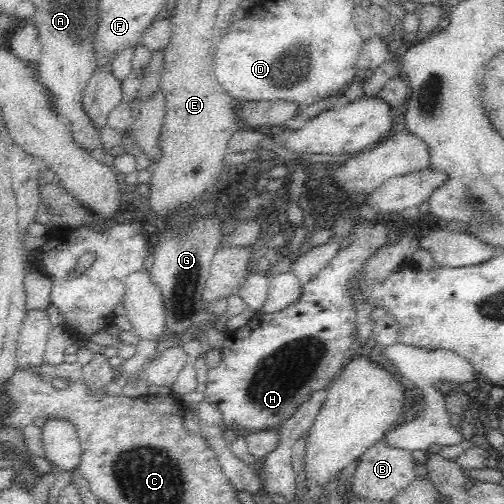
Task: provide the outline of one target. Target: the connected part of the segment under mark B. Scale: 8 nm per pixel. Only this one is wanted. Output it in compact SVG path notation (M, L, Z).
M385 436L380 438L366 449L356 461L356 471L350 482L350 499L372 499L384 503L394 502L393 498L407 486L411 485L418 476L415 466L417 465L412 458L412 450L404 450L396 446L390 446Z

